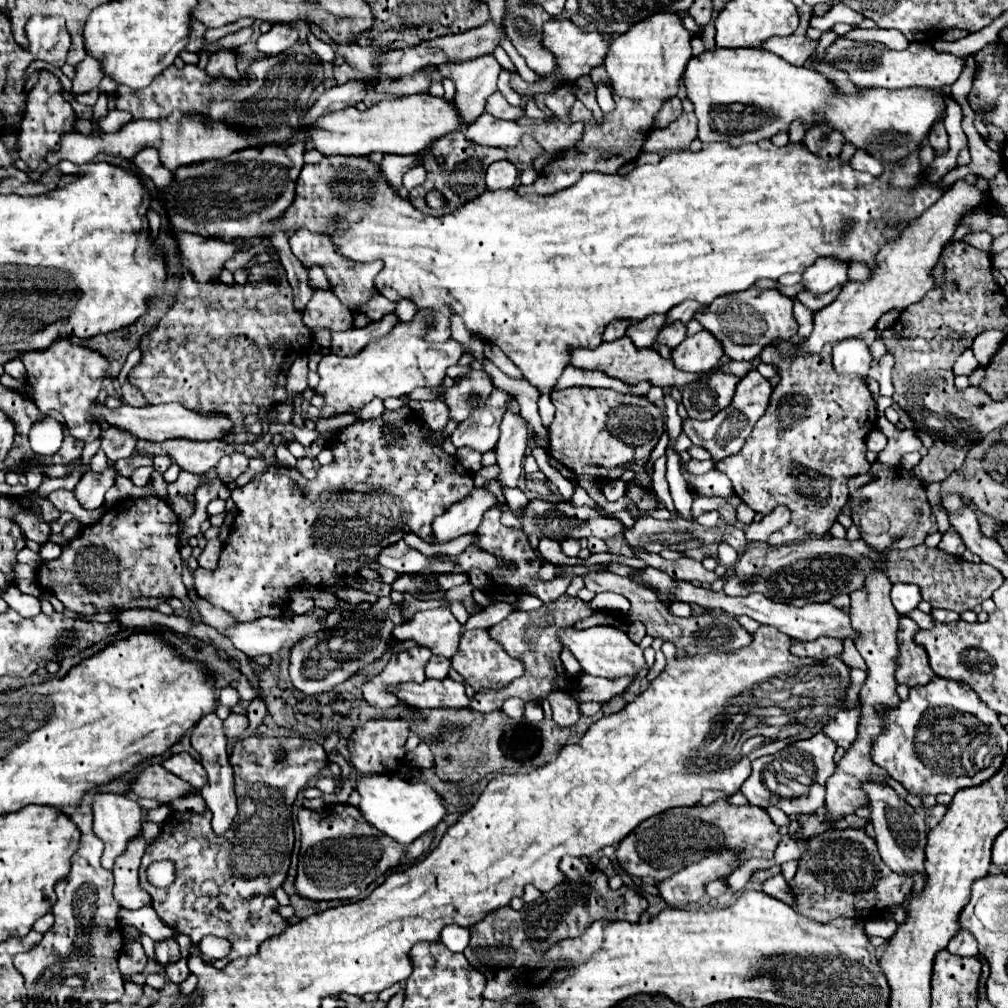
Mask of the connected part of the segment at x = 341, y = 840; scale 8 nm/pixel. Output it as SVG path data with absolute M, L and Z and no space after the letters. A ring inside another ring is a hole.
M350 804L326 806L318 812L300 808L298 824L302 832L296 890L310 900L356 900L364 890L382 878L388 870L410 864L420 858L434 840L434 830L420 836L414 844L398 844L378 832L362 818L360 810Z

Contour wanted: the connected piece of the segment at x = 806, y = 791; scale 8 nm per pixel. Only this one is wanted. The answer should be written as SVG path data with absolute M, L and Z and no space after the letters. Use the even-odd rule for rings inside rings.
M822 732L814 734L806 740L796 740L786 746L782 754L772 754L758 758L752 766L750 778L742 784L742 794L748 798L752 806L768 808L780 806L788 816L792 814L814 814L820 806L824 806L824 784L834 774L834 756L836 744L826 738Z

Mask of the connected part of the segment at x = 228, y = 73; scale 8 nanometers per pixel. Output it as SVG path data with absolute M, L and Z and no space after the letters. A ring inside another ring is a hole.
M224 48L208 60L206 74L212 76L212 78L226 78L230 82L240 80L240 72L236 68L236 58L232 58L232 52L228 52Z

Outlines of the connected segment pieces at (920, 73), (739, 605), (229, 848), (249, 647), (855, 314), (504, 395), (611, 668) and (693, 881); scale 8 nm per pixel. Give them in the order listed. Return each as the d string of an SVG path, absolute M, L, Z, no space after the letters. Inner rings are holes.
M838 38L830 48L822 62L834 62L844 72L848 72L852 84L856 88L908 88L908 86L922 86L922 88L942 88L952 86L962 68L964 58L954 54L940 54L930 44L924 42L910 42L910 46L902 52L896 50L880 50L880 46L854 42L848 38Z
M646 568L644 572L634 572L630 576L632 580L636 582L642 582L642 584L650 584L654 588L658 588L658 592L666 598L666 592L674 592L676 594L676 600L682 600L686 604L700 604L700 606L708 606L708 608L720 608L722 612L726 614L732 614L732 616L740 616L740 614L746 614L750 616L752 620L760 622L762 626L774 626L778 628L780 632L784 632L786 636L790 638L796 638L796 640L816 640L820 636L832 636L832 638L840 638L844 640L846 636L852 636L856 638L858 634L852 630L852 624L850 624L850 616L846 610L838 610L834 608L832 604L806 604L804 608L796 608L796 606L790 606L790 604L780 604L780 602L772 602L768 600L766 596L762 594L750 594L750 596L738 596L738 598L730 598L726 596L724 592L712 592L712 590L706 590L698 584L692 584L692 582L682 582L682 580L672 580L668 574L656 570L656 568Z
M250 736L238 740L230 754L238 796L238 826L216 836L210 826L210 810L202 814L172 812L168 816L160 836L146 850L140 866L140 886L152 896L152 906L160 920L192 940L190 954L200 954L200 940L212 934L230 940L230 958L252 956L264 940L280 936L290 926L278 914L274 892L284 884L290 868L294 848L292 802L326 762L324 748L304 738ZM280 748L286 750L282 762L276 760ZM160 860L172 860L176 866L174 882L162 890L144 880L144 868Z
M314 608L314 610L310 610L310 612L304 614L304 616L298 616L298 614L294 614L292 610L286 610L286 612L290 612L290 620L284 620L284 614L282 614L280 618L268 618L268 616L266 616L266 618L254 620L254 622L240 622L240 624L236 624L236 626L230 626L230 628L226 628L222 634L224 634L226 638L230 638L230 642L234 644L234 648L240 650L240 652L244 652L248 658L258 656L258 654L272 654L272 656L274 656L284 644L294 646L300 638L312 636L314 632L324 630L324 626L320 624L320 620L328 616L328 614L326 614L324 610L320 610L320 608Z
M976 176L974 184L958 180L950 190L946 190L936 204L918 216L914 224L910 224L910 228L904 228L898 234L898 240L890 240L890 244L880 248L876 256L876 270L868 282L846 282L838 298L814 314L814 330L804 342L804 350L814 354L820 352L826 342L834 344L856 338L872 330L878 318L888 310L902 312L910 304L922 300L924 294L934 288L932 270L938 264L942 248L952 240L956 228L960 226L962 212L966 212L966 208L978 208L978 204L982 204L986 198L990 198L990 186L982 176Z
M492 390L484 406L472 410L472 414L456 426L450 440L456 448L472 446L478 452L488 452L498 442L498 426L506 412L510 394L504 390Z
M570 626L570 628L562 628L558 632L558 638L560 638L560 644L574 654L574 658L580 662L582 670L592 676L616 680L622 676L636 676L638 670L642 666L646 666L642 648L638 644L634 644L626 632L620 632L618 628L612 628L612 626L596 626L596 628L588 628L588 630Z
M714 852L700 862L684 868L682 872L670 876L668 880L658 884L662 898L666 898L668 906L682 908L686 904L694 904L704 896L704 886L712 880L730 876L738 868L738 852Z

